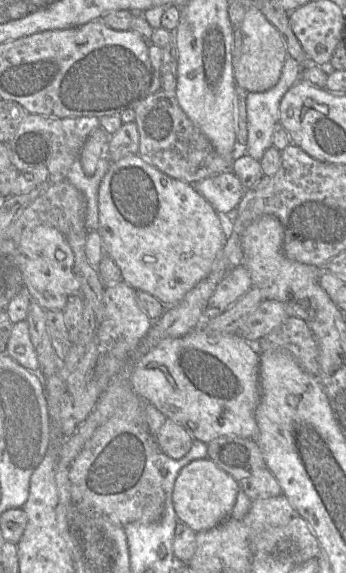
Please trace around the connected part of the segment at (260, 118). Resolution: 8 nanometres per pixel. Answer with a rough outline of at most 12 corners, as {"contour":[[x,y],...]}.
{"contour":[[287,55],[278,83],[248,92],[245,152],[260,161],[273,146],[280,102],[300,79]]}

